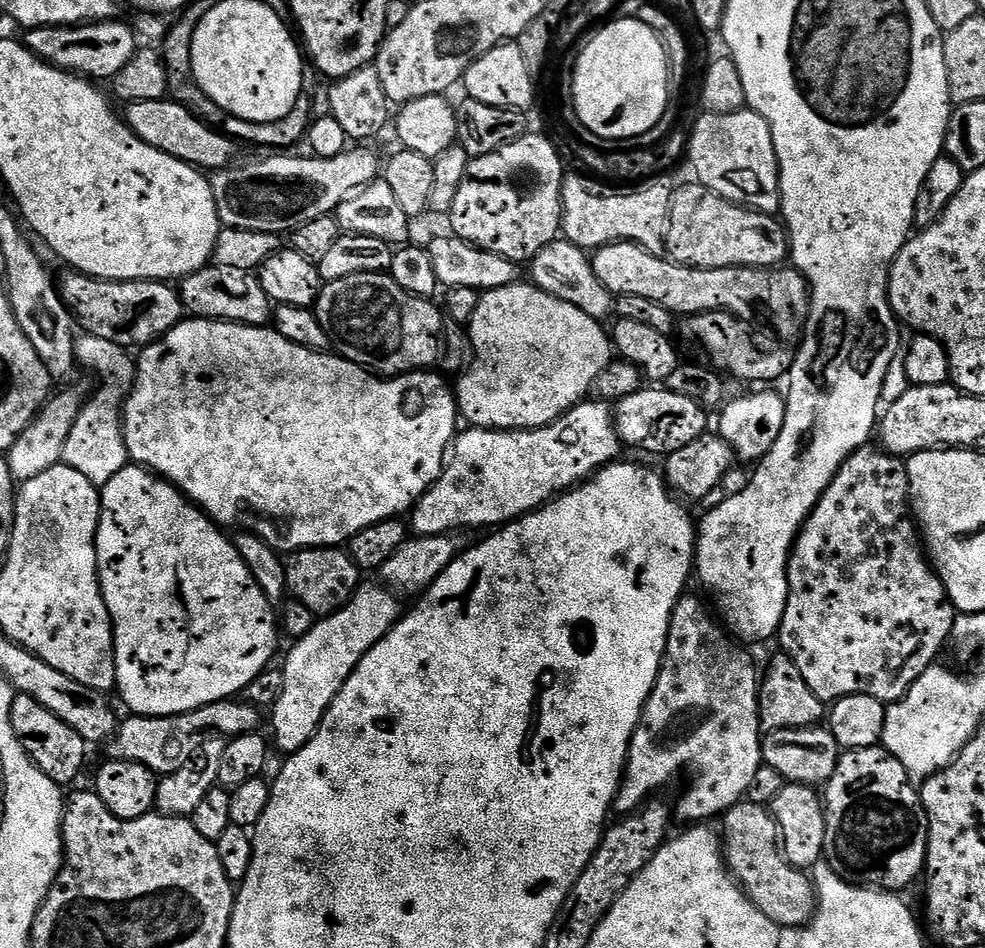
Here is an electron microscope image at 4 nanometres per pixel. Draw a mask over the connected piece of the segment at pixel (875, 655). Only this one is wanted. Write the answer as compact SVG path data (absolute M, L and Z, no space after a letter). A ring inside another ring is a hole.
M879 446L859 448L837 470L836 477L830 482L830 486L826 486L822 498L804 520L804 525L801 526L800 533L796 536L796 543L792 545L792 552L788 555L788 601L778 633L778 641L780 640L781 646L784 647L781 648L783 655L791 658L794 666L798 666L802 678L806 678L810 690L814 690L814 694L820 700L831 702L850 694L870 694L887 706L902 699L910 690L912 683L927 668L937 663L936 655L943 650L944 643L949 643L957 615L956 607L945 597L944 583L936 575L922 547L917 525L910 515L907 463L901 457L892 456Z

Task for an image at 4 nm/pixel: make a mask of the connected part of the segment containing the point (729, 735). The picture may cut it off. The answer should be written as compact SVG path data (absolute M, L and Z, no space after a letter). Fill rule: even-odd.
M685 594L681 596L680 601L674 606L672 617L670 618L670 630L666 638L666 650L664 657L660 663L660 673L654 682L654 690L650 694L650 698L646 702L644 712L640 716L638 726L634 730L634 738L628 747L628 760L624 763L624 776L620 779L620 788L616 792L615 811L620 814L631 814L641 807L649 799L651 792L656 792L659 788L664 788L683 768L689 768L693 772L692 781L688 784L688 789L684 792L684 797L680 800L680 805L674 808L674 812L681 816L684 820L692 820L688 822L712 822L715 818L723 817L725 812L729 812L734 805L745 799L750 790L750 782L754 782L754 774L758 774L758 770L764 764L764 745L762 743L762 729L760 726L760 693L758 691L758 668L756 672L756 664L752 661L752 656L747 652L743 643L737 642L722 627L721 621L717 619L709 608L703 604L696 596Z

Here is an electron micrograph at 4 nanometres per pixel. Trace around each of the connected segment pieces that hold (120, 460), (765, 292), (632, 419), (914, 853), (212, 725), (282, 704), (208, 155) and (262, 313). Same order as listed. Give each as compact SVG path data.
M84 334L76 342L76 359L79 367L97 372L105 388L98 389L96 397L93 400L91 397L78 414L66 438L62 460L74 470L78 470L78 474L86 474L86 478L90 478L90 482L97 486L110 482L110 478L114 478L118 470L127 468L130 463L124 441L122 413L126 403L126 393L136 378L136 364L133 357L131 360L128 356L131 355L126 349L114 342L106 342L106 338Z
M620 240L616 244L607 244L595 249L591 257L592 272L606 286L613 297L622 294L639 294L641 298L650 298L650 302L658 302L666 306L674 314L681 317L694 316L697 312L729 312L738 320L749 326L765 324L773 328L784 340L795 341L801 335L808 319L810 289L808 281L801 272L792 266L774 268L687 268L685 264L673 264L671 259L655 256L646 251L640 244L632 244L628 240Z
M642 386L634 394L615 401L614 415L618 421L620 439L625 445L645 448L659 458L667 458L674 454L674 450L682 450L682 446L687 446L709 431L709 413L705 408L686 394L674 394L667 386Z
M883 746L863 748L853 752L845 751L838 763L836 763L834 774L828 779L828 783L823 789L822 799L824 802L824 817L826 818L826 842L824 843L823 859L842 879L848 880L851 884L859 884L894 893L899 893L901 890L904 890L900 888L914 883L916 879L918 879L917 881L921 879L928 863L928 811L924 809L924 804L920 800L917 785L912 777L908 775L908 771L902 766L902 762L898 762L898 758L890 755Z
M240 698L219 700L202 706L198 710L183 712L177 716L137 716L129 715L129 720L121 719L116 735L107 741L107 755L113 760L129 760L146 766L157 774L177 772L187 764L198 751L198 742L213 734L224 738L241 736L247 732L257 731L261 726L261 709Z
M361 583L360 587L356 589L356 593L338 611L331 612L329 616L319 617L316 625L312 627L310 632L305 636L299 637L293 643L296 645L289 650L288 657L285 658L284 664L282 663L282 671L284 673L282 698L278 698L276 705L270 709L270 716L272 716L273 736L271 736L271 739L274 741L274 744L274 739L276 739L277 746L284 751L284 754L291 754L302 750L302 746L306 746L306 742L310 742L310 738L314 738L316 727L320 725L326 710L334 702L338 690L342 690L346 678L350 678L350 674L356 669L360 659L400 619L402 607L400 608L399 602L396 601L398 599L397 593L383 583L375 583Z
M171 98L127 105L126 119L134 134L138 134L146 146L154 146L154 150L162 150L162 154L170 154L194 168L226 168L237 159L237 141L213 128L211 124L205 124L199 116Z
M212 264L184 277L179 281L178 291L185 313L202 320L227 320L230 324L249 324L262 328L274 316L272 299L266 294L266 290L262 290L262 282L256 272Z

